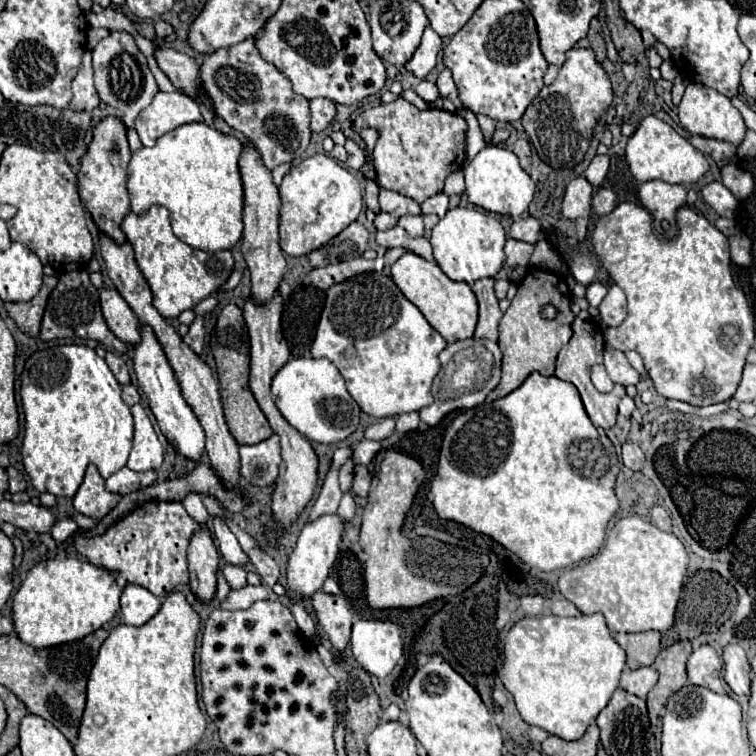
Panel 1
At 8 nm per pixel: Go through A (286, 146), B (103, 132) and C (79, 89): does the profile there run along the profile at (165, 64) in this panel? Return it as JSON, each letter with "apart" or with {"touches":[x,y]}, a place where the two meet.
{"A":{"touches":[199,79]},"B":"apart","C":"apart"}

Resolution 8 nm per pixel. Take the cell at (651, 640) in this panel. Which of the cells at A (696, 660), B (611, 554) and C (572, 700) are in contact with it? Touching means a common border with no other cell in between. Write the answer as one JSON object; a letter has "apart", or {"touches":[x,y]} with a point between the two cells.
{"A":"apart","B":{"touches":[639,631]},"C":{"touches":[620,647]}}

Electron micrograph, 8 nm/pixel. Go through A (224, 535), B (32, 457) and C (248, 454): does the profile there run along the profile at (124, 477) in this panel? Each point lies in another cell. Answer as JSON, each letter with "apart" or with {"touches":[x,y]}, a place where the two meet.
{"A":"apart","B":{"touches":[115,471]},"C":"apart"}

